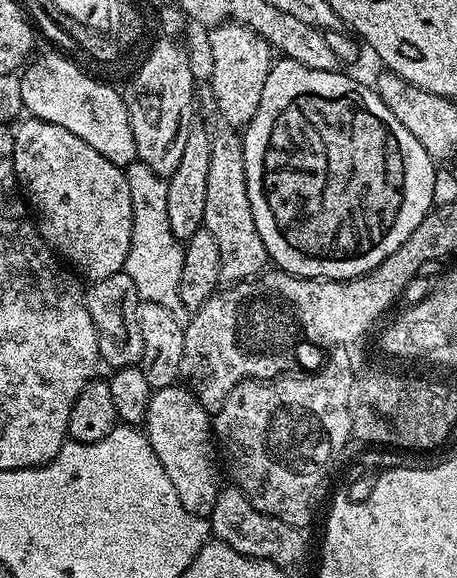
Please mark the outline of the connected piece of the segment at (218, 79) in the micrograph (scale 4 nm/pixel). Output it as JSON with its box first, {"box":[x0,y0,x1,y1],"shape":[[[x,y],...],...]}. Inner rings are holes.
{"box":[208,23,274,127],"shape":[[[225,23],[209,28],[208,53],[212,56],[212,95],[228,125],[247,127],[262,103],[262,87],[274,64],[274,50],[260,33],[250,27]]]}

